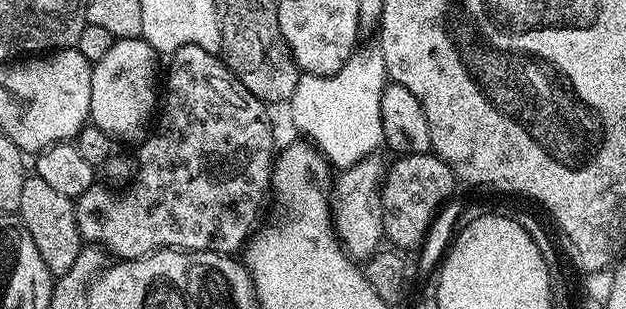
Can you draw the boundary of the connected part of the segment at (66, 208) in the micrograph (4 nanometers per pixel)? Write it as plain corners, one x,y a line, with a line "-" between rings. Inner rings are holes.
36,175
27,176
24,188
20,191
17,216
28,231
28,235
32,235
32,243
36,243
36,251
40,251
40,259
44,259
44,267
48,267
50,276
54,279
72,271
72,263
76,263
84,247
84,239
76,223
75,204
75,198
60,195
60,191
56,191
51,184
44,183
44,179

